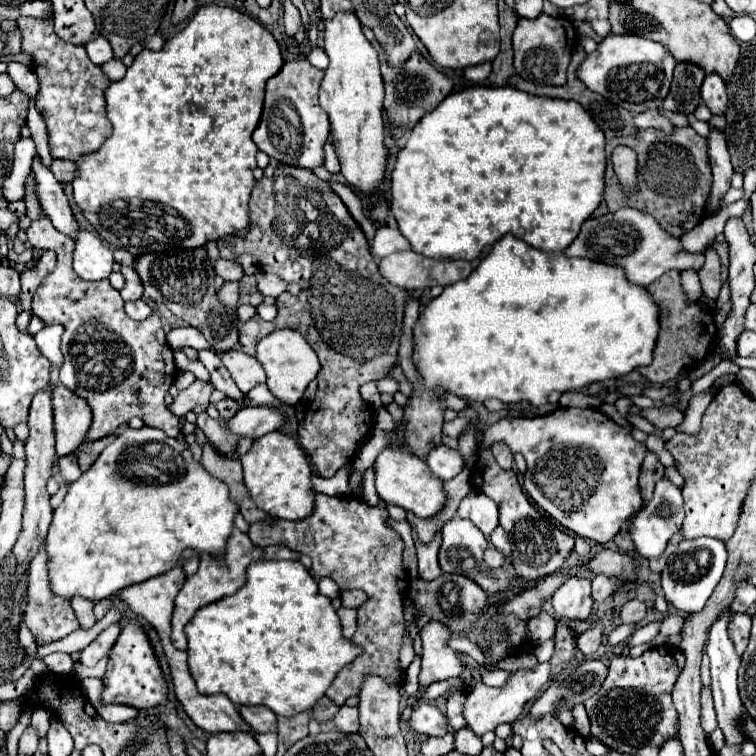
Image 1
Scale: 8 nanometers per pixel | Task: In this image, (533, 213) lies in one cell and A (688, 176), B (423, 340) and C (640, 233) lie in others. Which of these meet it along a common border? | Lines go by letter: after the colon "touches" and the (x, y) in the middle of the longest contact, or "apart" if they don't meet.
A: touches (605, 168)
B: touches (525, 243)
C: touches (577, 234)

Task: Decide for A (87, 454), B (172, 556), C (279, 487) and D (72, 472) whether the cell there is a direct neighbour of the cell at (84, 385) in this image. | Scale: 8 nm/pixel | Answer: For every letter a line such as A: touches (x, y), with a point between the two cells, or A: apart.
A: touches (100, 438)
B: touches (169, 435)
C: apart
D: apart

